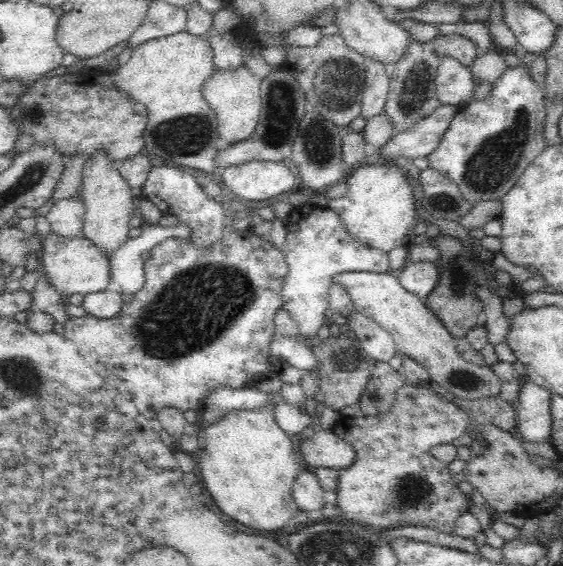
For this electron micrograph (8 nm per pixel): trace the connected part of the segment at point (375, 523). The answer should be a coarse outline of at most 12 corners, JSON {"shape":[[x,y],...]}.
{"shape":[[408,384],[377,417],[342,414],[344,522],[454,533],[469,511],[432,447],[469,415]]}

